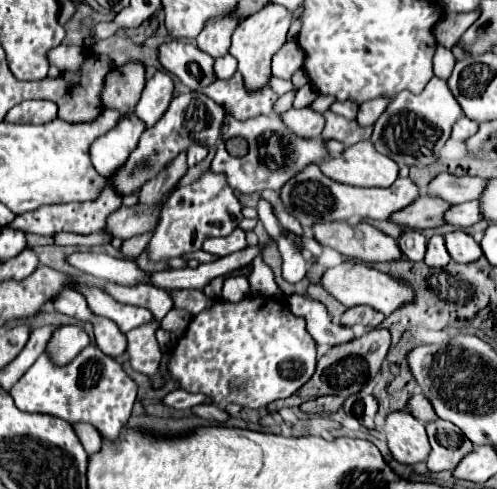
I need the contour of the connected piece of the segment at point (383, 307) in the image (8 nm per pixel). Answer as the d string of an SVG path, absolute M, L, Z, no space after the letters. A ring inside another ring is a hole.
M343 261L341 265L327 269L321 275L321 285L329 295L333 295L345 307L369 305L369 307L375 307L377 311L385 313L385 315L389 315L391 311L401 307L401 303L407 303L413 299L413 289L407 283L395 281L387 273L381 273L381 271L377 271L365 263L355 263L355 261Z

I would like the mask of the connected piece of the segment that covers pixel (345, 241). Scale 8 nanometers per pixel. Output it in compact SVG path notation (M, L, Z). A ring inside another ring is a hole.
M319 223L313 227L315 239L341 255L357 257L365 263L389 263L403 259L397 241L369 223Z

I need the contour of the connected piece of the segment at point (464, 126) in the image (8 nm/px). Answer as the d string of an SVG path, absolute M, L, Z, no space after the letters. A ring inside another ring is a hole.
M463 115L461 119L457 119L451 137L453 139L469 139L469 137L473 137L473 133L477 133L477 129L479 129L479 123Z

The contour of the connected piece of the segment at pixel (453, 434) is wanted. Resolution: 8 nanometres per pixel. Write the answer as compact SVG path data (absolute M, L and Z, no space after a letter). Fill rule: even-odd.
M443 419L427 423L427 435L431 443L431 453L427 457L429 471L453 471L459 461L473 451L473 443L463 435L463 431Z

